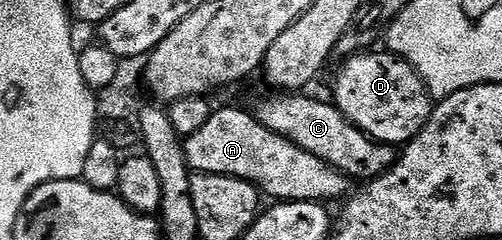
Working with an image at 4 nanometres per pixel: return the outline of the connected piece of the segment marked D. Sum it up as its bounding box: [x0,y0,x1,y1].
[336,50,434,146]

